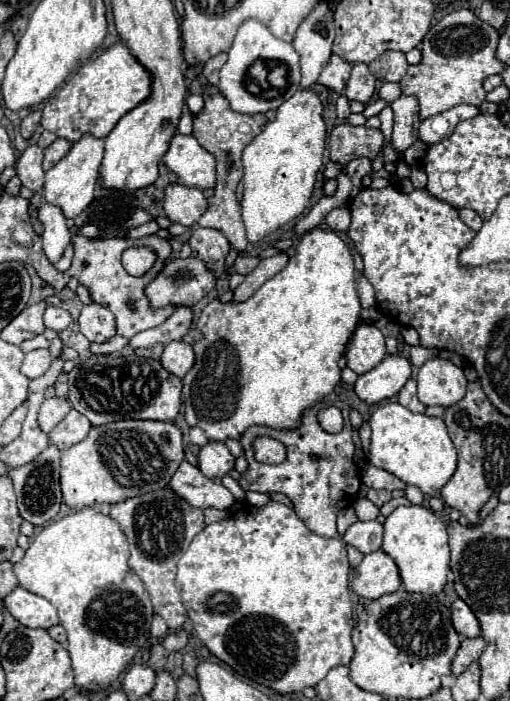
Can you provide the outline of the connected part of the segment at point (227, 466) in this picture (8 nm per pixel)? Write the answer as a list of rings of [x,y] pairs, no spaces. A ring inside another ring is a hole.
[[[207,442],[201,450],[199,450],[199,470],[207,476],[207,478],[221,478],[225,474],[229,474],[233,470],[233,454],[227,450],[227,446],[223,442]]]

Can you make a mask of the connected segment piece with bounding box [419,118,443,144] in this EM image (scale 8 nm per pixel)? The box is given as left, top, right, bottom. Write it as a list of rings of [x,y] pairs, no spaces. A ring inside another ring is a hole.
[[[427,118],[427,120],[423,120],[421,126],[419,126],[419,138],[421,138],[425,144],[435,144],[435,142],[439,142],[443,136],[437,136],[437,134],[433,132],[433,128],[431,128],[431,118]]]

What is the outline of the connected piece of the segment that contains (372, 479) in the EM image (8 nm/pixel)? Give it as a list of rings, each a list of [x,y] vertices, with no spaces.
[[[369,466],[369,468],[365,470],[365,474],[363,474],[363,484],[365,484],[367,488],[375,488],[375,490],[381,490],[381,488],[385,488],[385,490],[405,488],[405,484],[403,484],[397,476],[389,474],[389,472],[381,470],[381,468],[375,468],[375,466]]]

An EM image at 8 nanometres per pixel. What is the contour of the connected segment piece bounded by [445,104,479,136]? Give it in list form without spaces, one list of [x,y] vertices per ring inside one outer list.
[[[459,104],[459,106],[453,106],[451,110],[447,110],[447,112],[445,112],[445,118],[447,118],[447,122],[449,122],[449,132],[447,132],[445,136],[449,136],[459,122],[463,122],[463,120],[467,120],[467,118],[473,118],[475,114],[479,114],[479,108],[471,106],[471,104]]]

